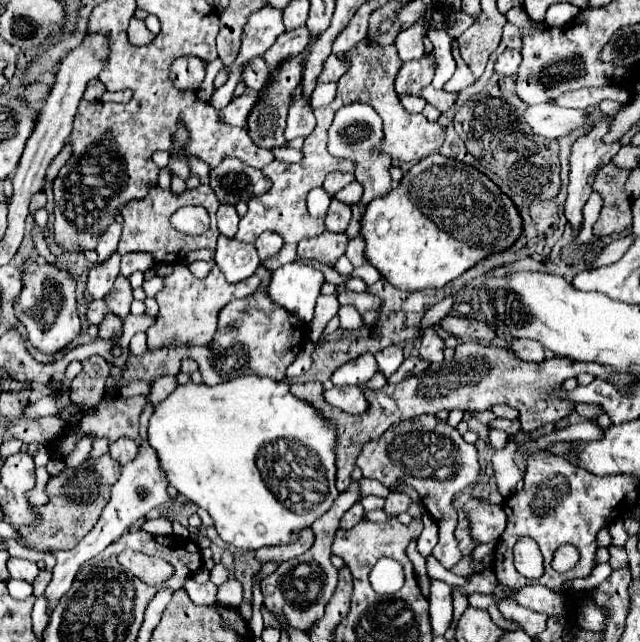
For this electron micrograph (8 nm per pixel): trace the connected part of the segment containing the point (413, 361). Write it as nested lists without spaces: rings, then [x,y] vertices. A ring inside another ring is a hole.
[[[407,357],[401,367],[389,377],[389,383],[401,383],[403,379],[411,377],[411,375],[419,375],[421,371],[425,371],[429,367],[429,363],[421,357]]]

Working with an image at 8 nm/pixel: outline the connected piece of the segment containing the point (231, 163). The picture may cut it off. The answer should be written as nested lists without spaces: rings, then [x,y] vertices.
[[[225,157],[219,167],[213,167],[209,173],[211,189],[215,191],[221,203],[235,205],[237,201],[249,201],[255,191],[267,191],[269,181],[259,169],[245,165],[237,157]]]

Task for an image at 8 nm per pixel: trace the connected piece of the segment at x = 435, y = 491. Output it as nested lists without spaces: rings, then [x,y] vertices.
[[[419,415],[415,419],[393,423],[379,439],[365,443],[355,465],[361,469],[363,477],[377,479],[389,491],[399,491],[399,485],[413,487],[439,525],[439,543],[433,549],[433,557],[445,569],[451,569],[461,561],[463,555],[457,551],[453,535],[457,527],[457,511],[451,503],[459,491],[477,479],[479,461],[475,445],[465,443],[457,429],[447,427],[447,423],[439,421],[435,415]]]

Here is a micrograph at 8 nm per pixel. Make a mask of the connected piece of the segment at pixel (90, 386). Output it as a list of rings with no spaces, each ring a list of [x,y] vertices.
[[[89,357],[83,363],[83,371],[71,381],[71,401],[75,405],[95,407],[105,395],[105,381],[109,377],[109,363],[103,357]]]

